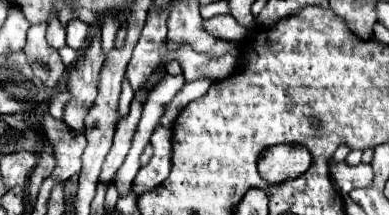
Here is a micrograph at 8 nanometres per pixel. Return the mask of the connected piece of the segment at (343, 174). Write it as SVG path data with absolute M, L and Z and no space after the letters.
M339 163L339 165L331 165L331 177L335 181L335 187L347 195L351 189L357 187L371 187L373 185L373 169L371 165L359 163L355 167L349 167L347 163Z

